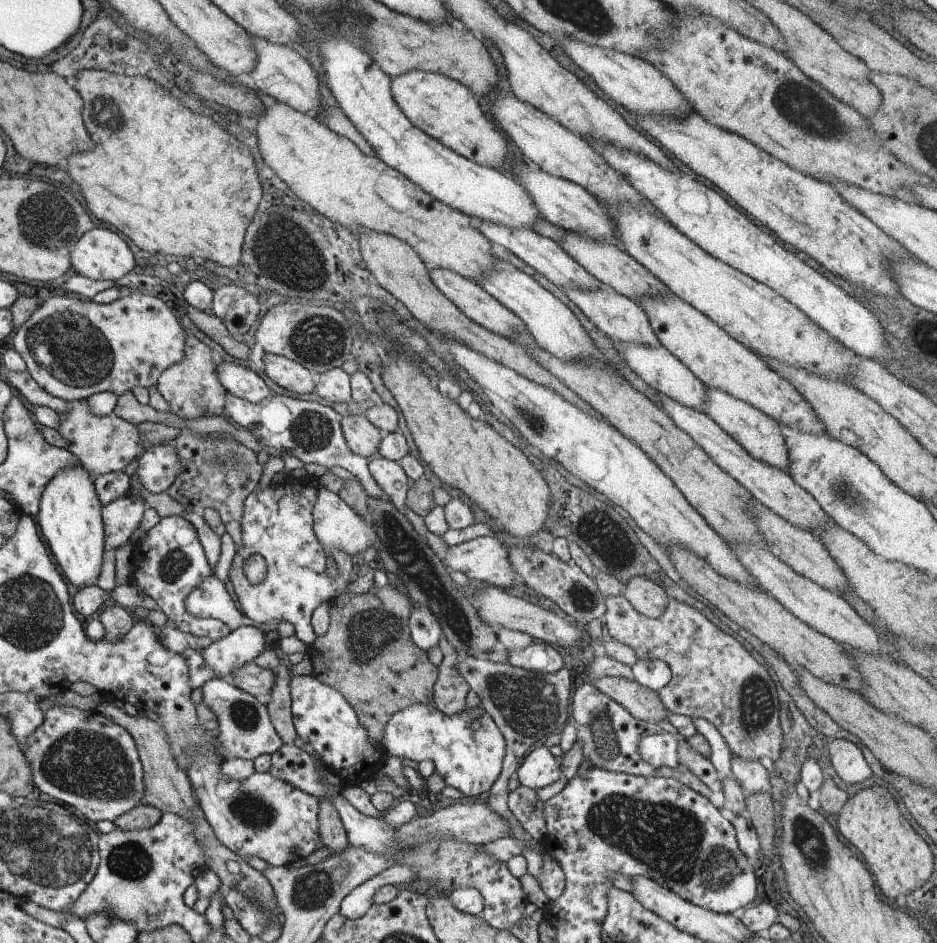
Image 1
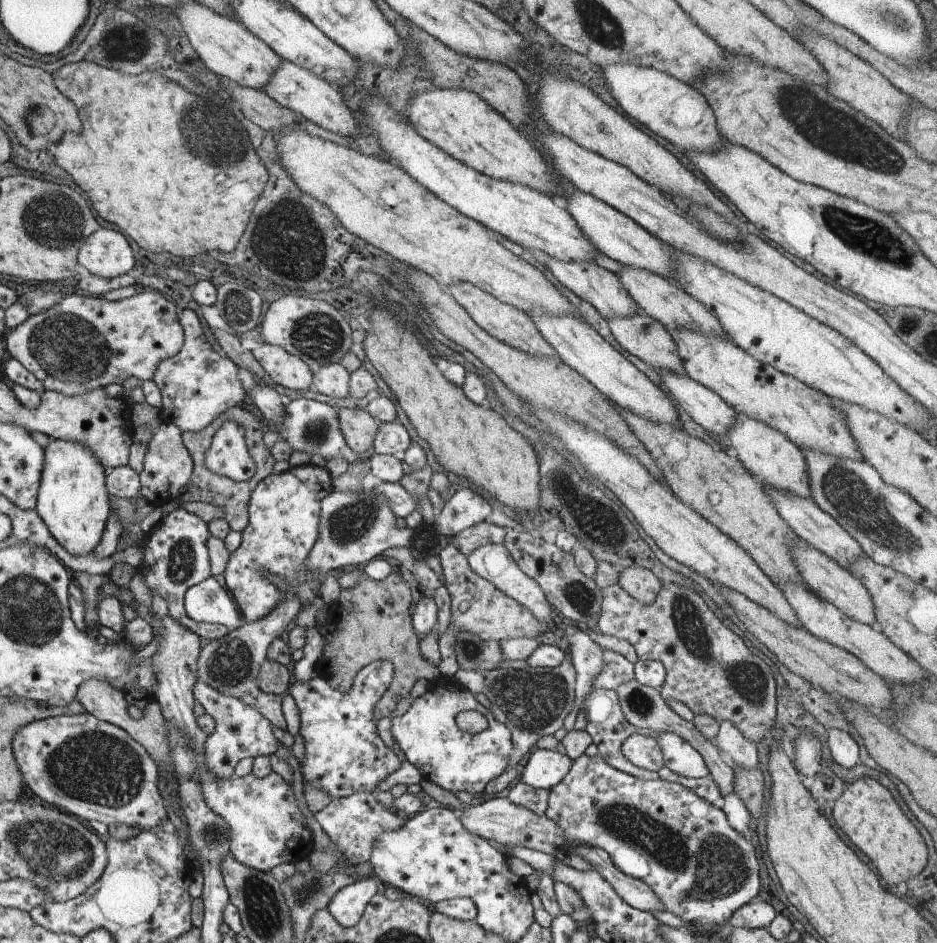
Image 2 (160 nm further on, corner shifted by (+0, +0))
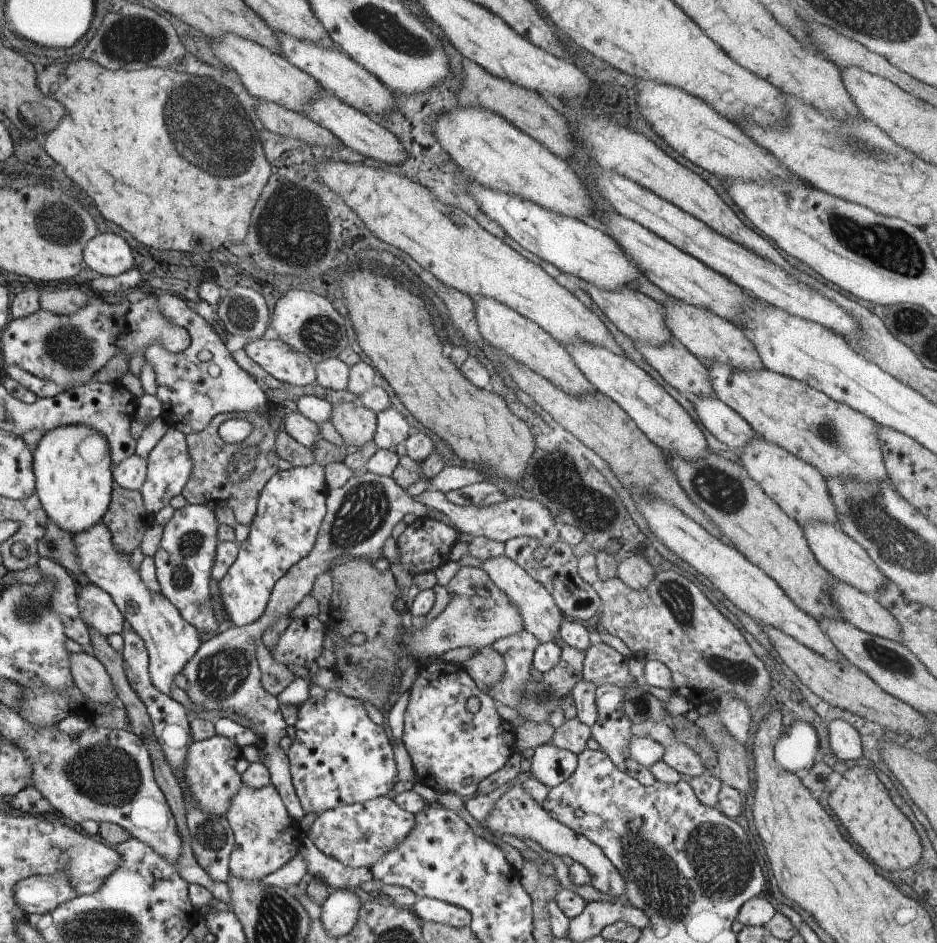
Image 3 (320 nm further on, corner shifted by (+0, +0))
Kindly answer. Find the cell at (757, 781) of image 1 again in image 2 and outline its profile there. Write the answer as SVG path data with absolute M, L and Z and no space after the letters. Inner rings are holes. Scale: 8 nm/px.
M728 719L719 724L715 736L716 746L722 755L733 765L746 769L758 768L758 749L750 738L737 730L736 725Z

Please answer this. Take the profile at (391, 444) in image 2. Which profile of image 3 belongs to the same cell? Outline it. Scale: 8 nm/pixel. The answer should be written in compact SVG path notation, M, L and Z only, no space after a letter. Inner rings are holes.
M394 406L378 413L378 428L374 440L380 449L396 450L412 432L408 420Z

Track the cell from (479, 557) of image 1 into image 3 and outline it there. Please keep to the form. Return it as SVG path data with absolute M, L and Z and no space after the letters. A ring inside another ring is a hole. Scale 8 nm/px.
M505 555L483 562L482 569L515 607L522 619L523 628L531 632L540 643L554 641L562 624L563 612L554 602L553 596L530 573Z

